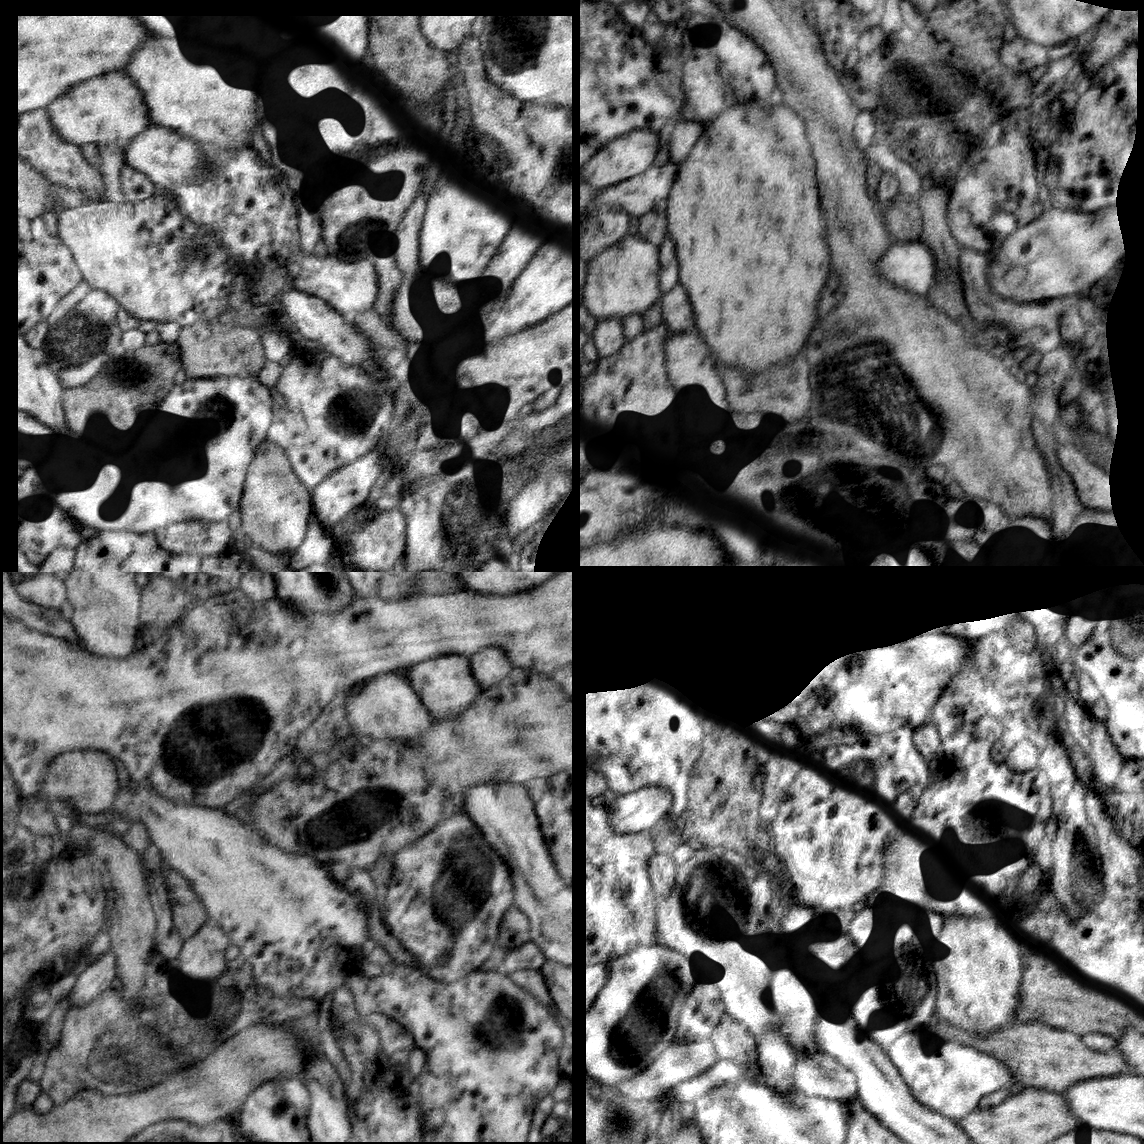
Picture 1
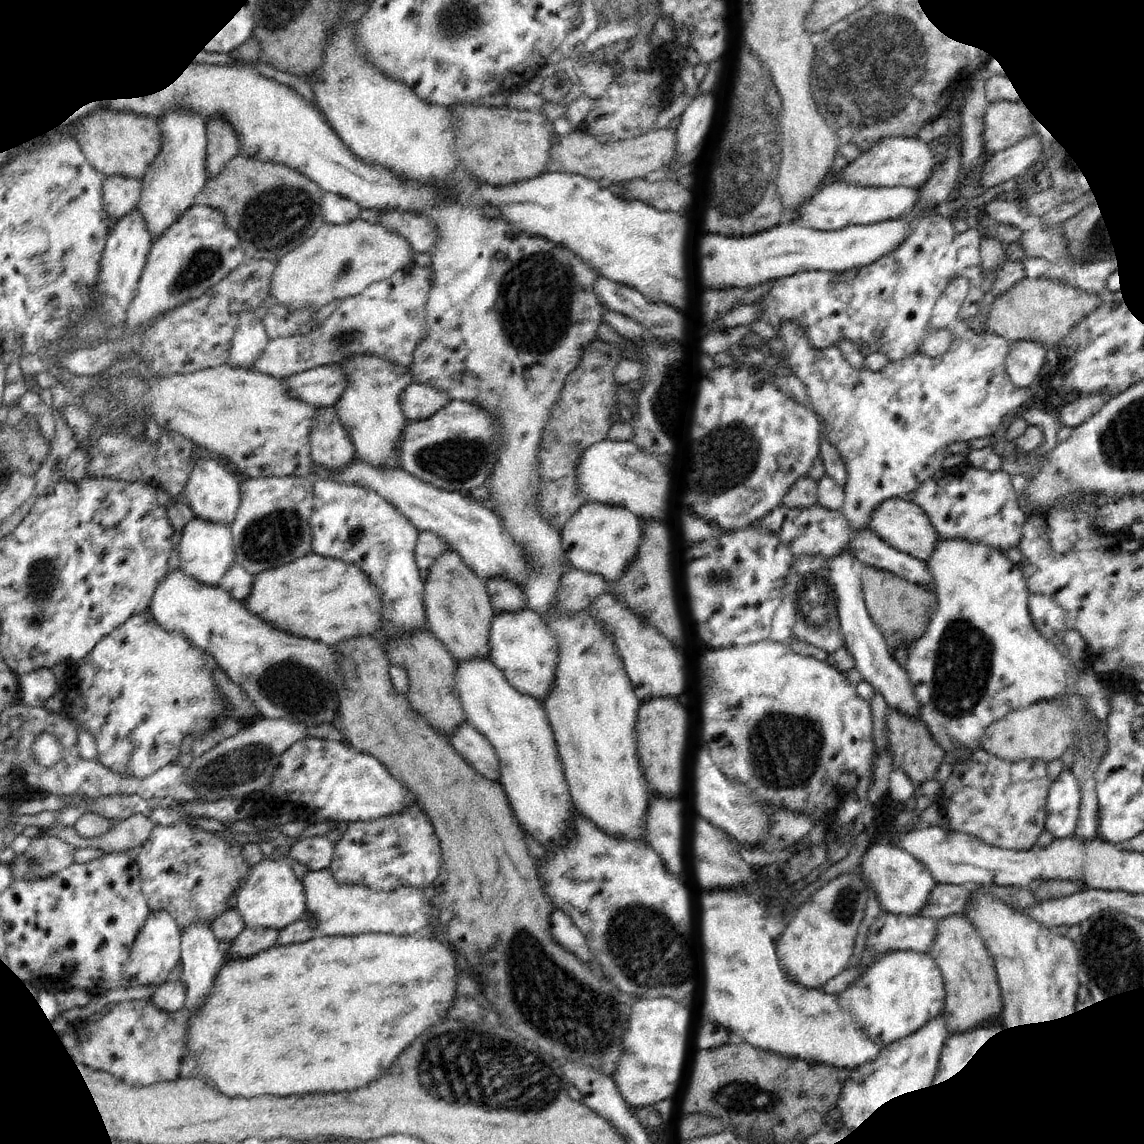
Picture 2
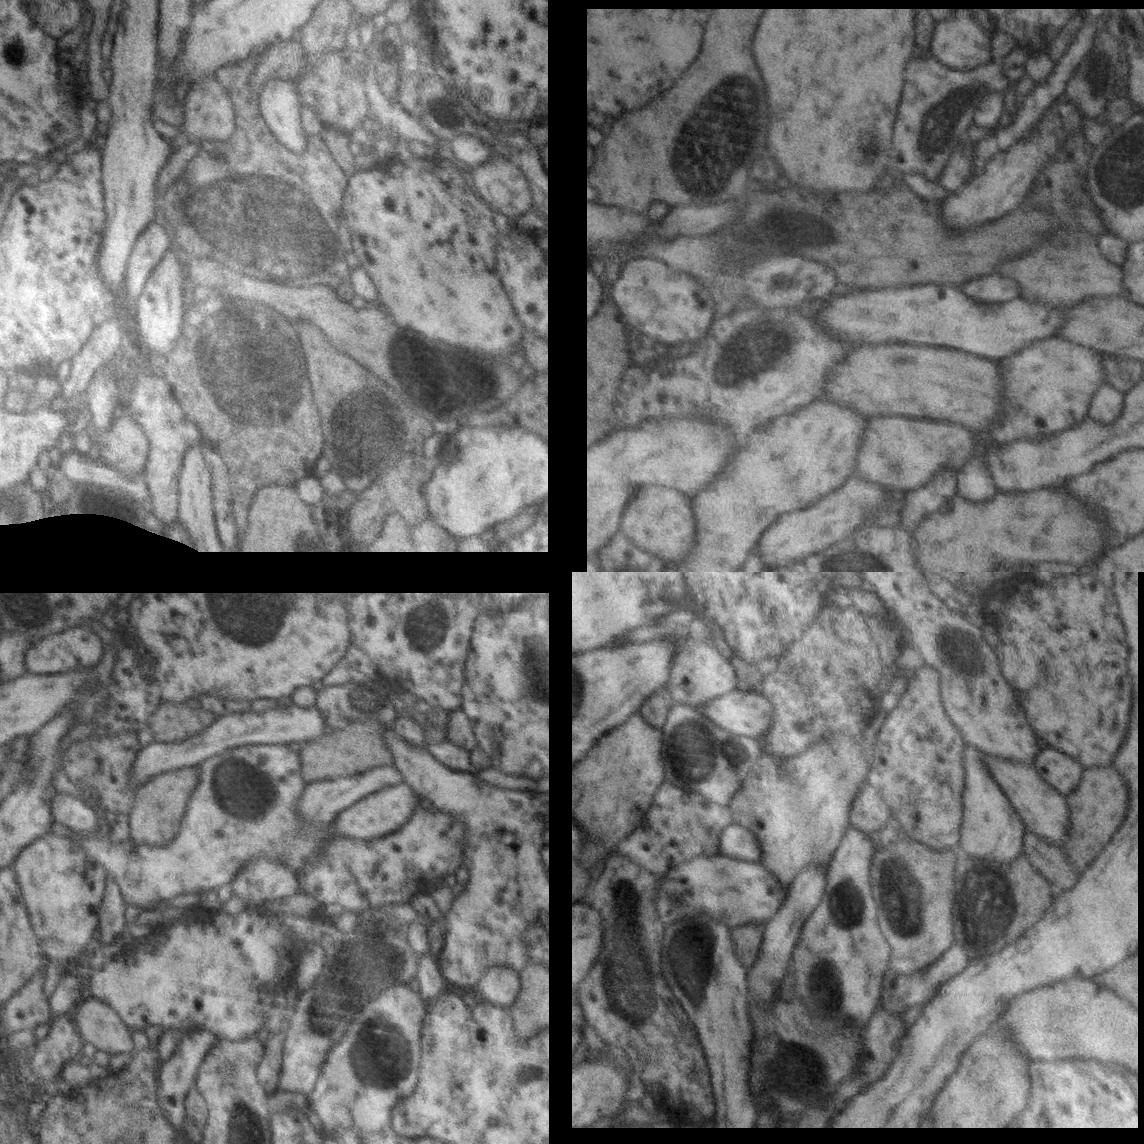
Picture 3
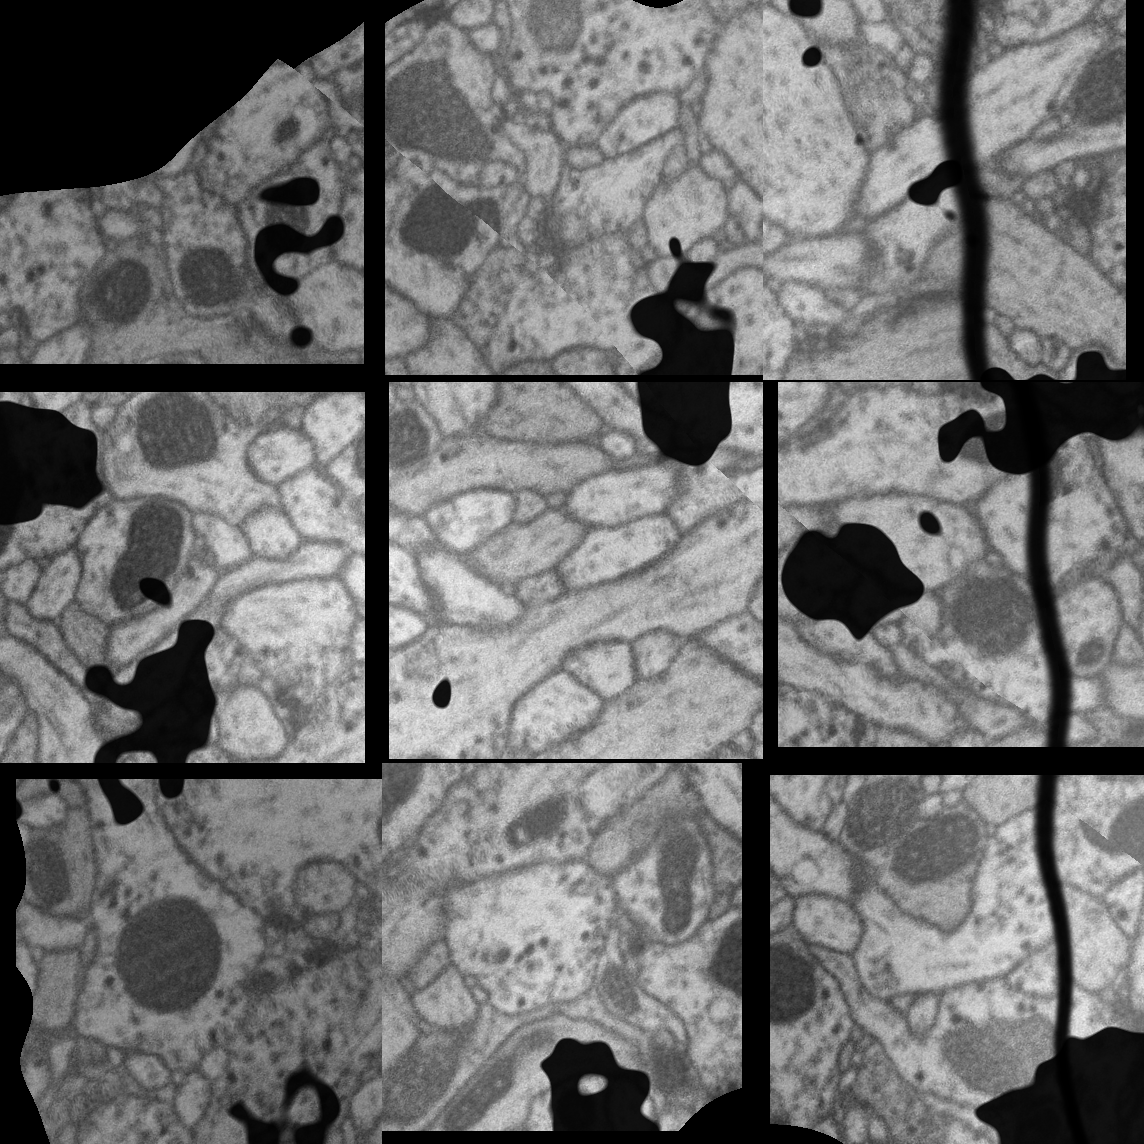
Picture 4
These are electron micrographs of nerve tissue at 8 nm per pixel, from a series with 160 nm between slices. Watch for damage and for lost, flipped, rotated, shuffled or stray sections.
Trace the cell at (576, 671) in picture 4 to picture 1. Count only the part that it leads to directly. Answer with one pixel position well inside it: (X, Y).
(444, 686)

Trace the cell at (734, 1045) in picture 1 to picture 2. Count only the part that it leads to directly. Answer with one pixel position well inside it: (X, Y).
(387, 318)

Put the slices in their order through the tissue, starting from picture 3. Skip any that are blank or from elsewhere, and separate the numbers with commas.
3, 2, 1, 4

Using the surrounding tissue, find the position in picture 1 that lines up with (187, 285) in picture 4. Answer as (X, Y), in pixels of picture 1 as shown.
(762, 787)

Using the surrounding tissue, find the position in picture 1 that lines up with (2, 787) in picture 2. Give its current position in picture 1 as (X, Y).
(1010, 670)

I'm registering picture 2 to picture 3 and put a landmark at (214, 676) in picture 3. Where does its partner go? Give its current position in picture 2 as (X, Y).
(870, 749)

